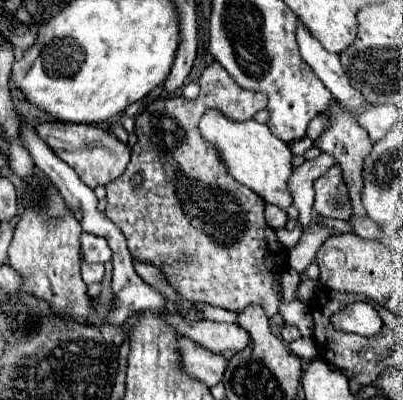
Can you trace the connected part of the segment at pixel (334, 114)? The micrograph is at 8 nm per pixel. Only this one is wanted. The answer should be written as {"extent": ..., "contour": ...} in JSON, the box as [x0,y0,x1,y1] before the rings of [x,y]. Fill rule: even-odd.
{"extent":[313,100,373,216],"contour":[[[333,100],[333,104],[329,106],[329,112],[325,116],[331,120],[331,124],[313,144],[317,148],[321,148],[323,152],[333,154],[333,158],[337,160],[337,164],[343,170],[343,178],[345,178],[345,184],[349,188],[349,198],[351,198],[351,204],[353,204],[353,214],[363,216],[365,210],[361,206],[361,188],[363,188],[361,170],[363,170],[363,158],[369,154],[373,144],[369,140],[367,130],[357,122],[357,114],[353,114],[353,110],[345,110],[345,106],[341,106],[337,100]]]}

